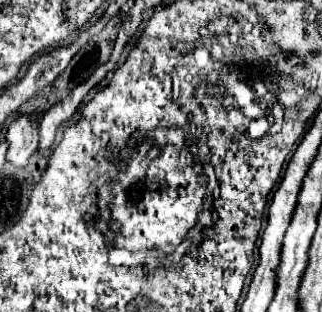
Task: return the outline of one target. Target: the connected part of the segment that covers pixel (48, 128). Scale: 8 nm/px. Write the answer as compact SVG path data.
M117 44L115 50L113 50L113 54L111 54L111 58L109 58L109 62L107 62L105 66L101 66L89 80L85 80L81 86L77 86L61 104L57 104L57 106L53 106L51 110L45 112L45 116L43 116L41 124L39 124L39 136L41 136L41 140L39 140L39 154L45 154L45 152L53 146L55 136L57 136L57 130L59 130L63 124L67 124L67 122L73 120L73 116L75 116L79 104L83 102L83 98L85 98L93 88L97 88L97 86L101 84L101 80L117 66L121 52L123 52L121 46Z

